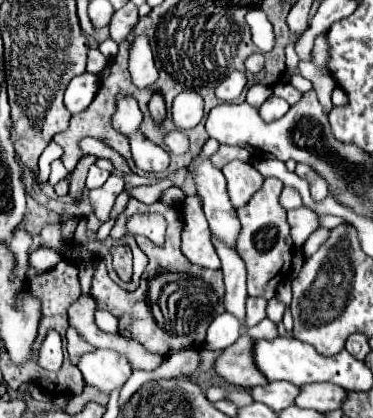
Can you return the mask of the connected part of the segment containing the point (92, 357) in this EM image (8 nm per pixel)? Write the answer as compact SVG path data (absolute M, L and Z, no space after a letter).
M96 349L92 353L84 353L78 361L78 369L82 371L86 385L108 393L122 387L132 375L128 359L114 349Z

